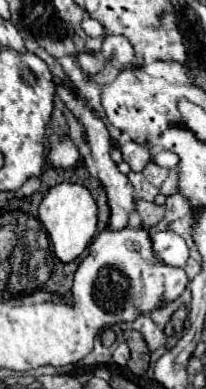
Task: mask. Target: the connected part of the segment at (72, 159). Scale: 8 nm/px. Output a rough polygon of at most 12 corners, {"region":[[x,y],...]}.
{"region":[[53,137],[47,163],[79,167],[79,151],[69,137]]}

